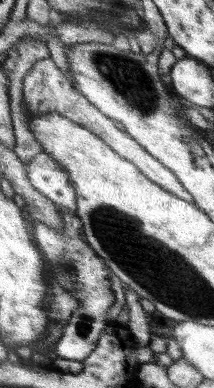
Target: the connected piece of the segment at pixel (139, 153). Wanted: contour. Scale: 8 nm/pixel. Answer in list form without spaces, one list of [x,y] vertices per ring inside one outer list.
[[[50,57],[38,60],[29,71],[29,74],[25,75],[22,96],[22,104],[28,108],[31,117],[58,112],[61,116],[70,118],[73,122],[79,123],[92,131],[93,134],[104,139],[105,142],[108,142],[109,146],[117,154],[135,163],[153,182],[160,184],[165,190],[171,191],[174,195],[194,204],[194,198],[185,190],[185,187],[173,174],[173,171],[169,170],[162,162],[159,162],[152,154],[149,154],[130,134],[117,128],[115,120],[109,118],[94,104],[91,104],[89,99],[74,87],[68,75],[63,74]]]

